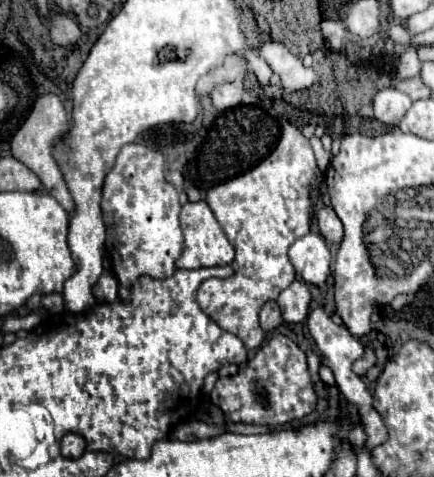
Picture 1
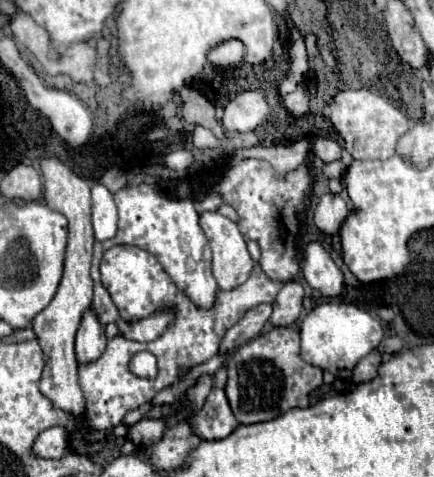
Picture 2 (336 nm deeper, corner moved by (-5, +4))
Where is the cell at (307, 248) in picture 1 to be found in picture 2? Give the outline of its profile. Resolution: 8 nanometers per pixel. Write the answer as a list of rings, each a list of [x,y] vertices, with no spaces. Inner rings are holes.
[[[310,241],[304,247],[302,275],[312,289],[318,289],[326,297],[336,297],[344,288],[342,271],[318,241]]]

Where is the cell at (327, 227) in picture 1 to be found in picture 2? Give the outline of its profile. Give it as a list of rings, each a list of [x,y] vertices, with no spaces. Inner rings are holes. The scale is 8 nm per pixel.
[[[334,193],[322,195],[314,211],[314,223],[322,233],[326,235],[338,233],[346,217],[348,217],[348,205],[340,195],[334,195]]]

